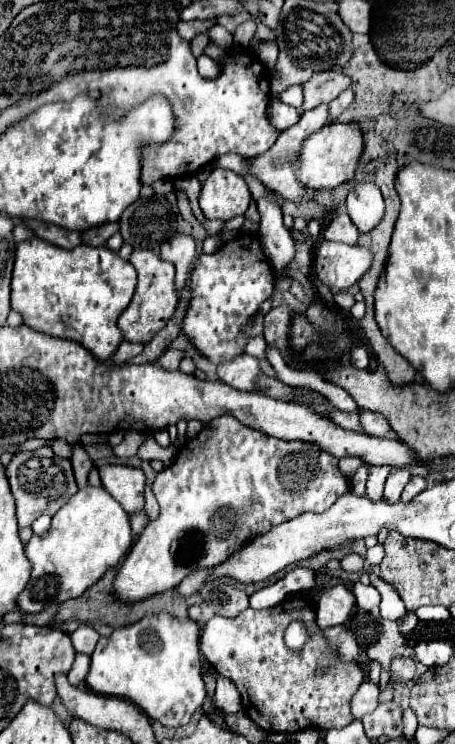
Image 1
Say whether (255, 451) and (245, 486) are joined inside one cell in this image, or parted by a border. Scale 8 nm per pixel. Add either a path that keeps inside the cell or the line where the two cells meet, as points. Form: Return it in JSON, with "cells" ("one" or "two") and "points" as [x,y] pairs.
{"cells":"one","points":[[242,483]]}

